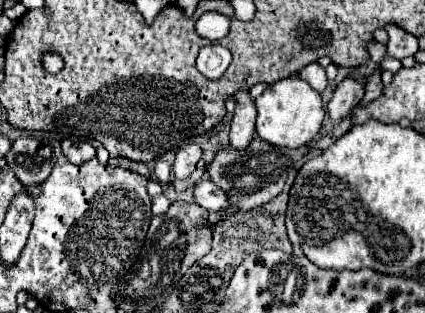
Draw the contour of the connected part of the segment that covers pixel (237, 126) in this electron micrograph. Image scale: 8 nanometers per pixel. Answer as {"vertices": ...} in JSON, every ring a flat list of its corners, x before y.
{"vertices":[[241,91,235,95,235,115,231,119,229,141,235,149,247,149,251,139,255,137,255,105,249,91]]}

